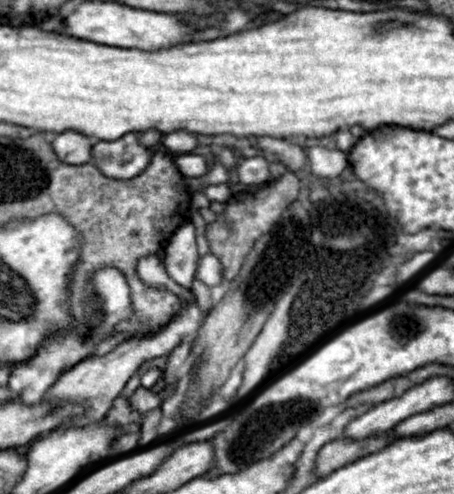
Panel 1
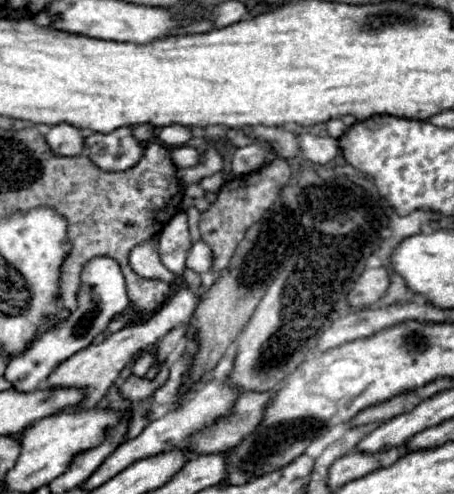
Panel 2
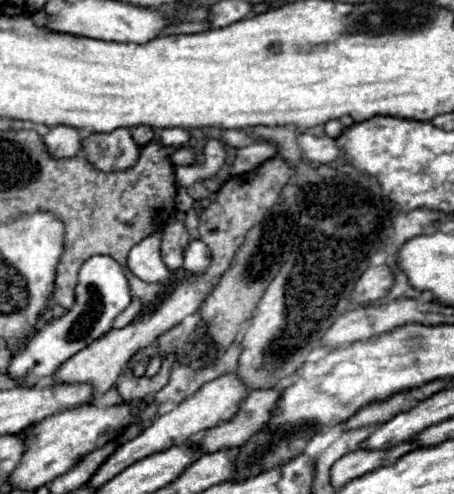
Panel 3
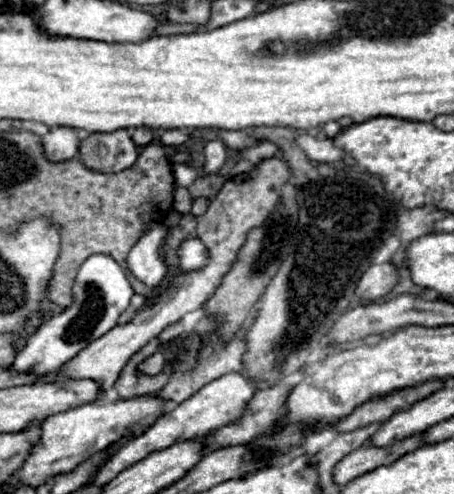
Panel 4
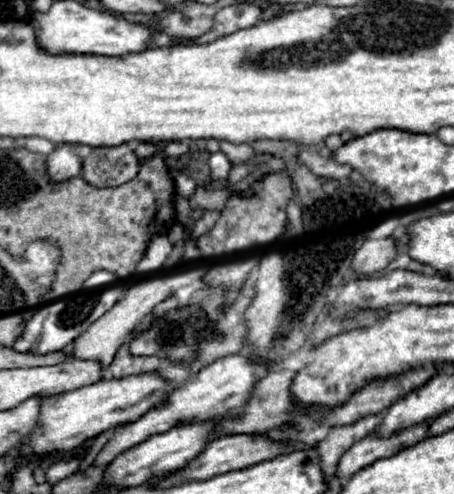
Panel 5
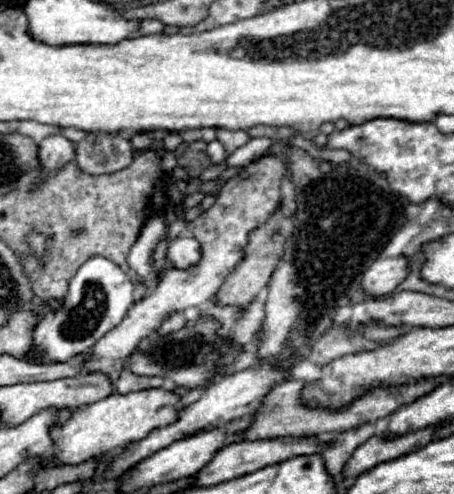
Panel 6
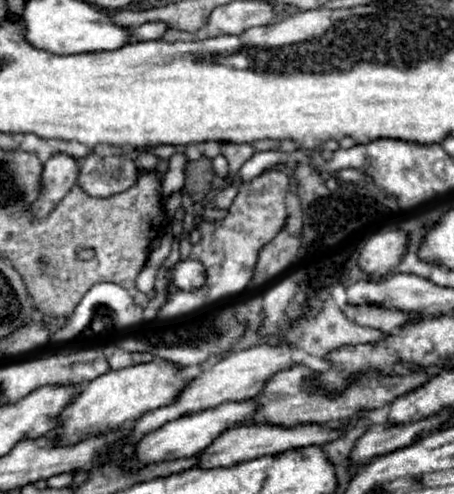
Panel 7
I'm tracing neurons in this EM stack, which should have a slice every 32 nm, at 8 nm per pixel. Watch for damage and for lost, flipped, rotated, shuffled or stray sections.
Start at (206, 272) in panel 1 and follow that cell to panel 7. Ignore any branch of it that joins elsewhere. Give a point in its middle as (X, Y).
(187, 276)

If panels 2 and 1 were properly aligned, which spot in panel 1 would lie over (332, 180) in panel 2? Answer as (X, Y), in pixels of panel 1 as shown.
(342, 195)

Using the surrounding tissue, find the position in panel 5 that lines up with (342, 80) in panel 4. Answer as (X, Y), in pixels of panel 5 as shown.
(345, 91)

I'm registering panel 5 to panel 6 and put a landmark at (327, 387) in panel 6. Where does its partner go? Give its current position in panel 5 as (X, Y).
(324, 375)

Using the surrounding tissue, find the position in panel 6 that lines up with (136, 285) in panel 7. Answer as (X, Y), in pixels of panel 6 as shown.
(128, 261)

